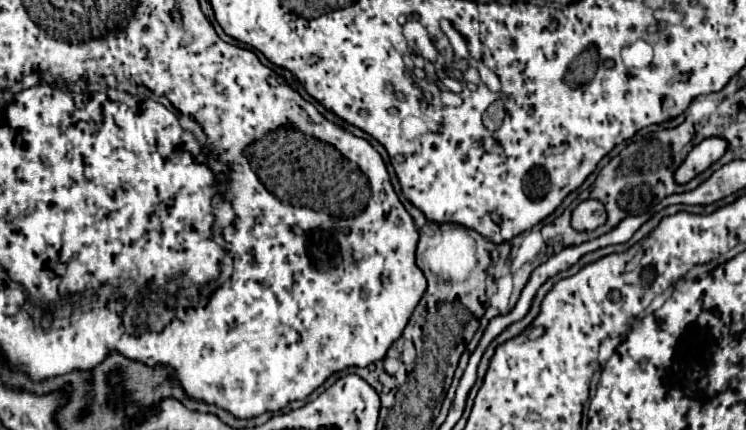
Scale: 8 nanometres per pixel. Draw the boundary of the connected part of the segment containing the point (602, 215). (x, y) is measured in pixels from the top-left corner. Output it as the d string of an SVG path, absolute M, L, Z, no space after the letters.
M584 200L580 202L572 212L572 228L578 232L584 230L596 230L606 222L606 210L604 204L598 200Z

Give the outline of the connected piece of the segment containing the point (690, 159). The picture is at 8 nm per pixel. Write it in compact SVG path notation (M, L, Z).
M706 138L698 146L694 146L694 150L686 156L682 166L676 170L676 182L686 184L694 176L704 172L708 166L712 166L716 160L722 158L722 154L726 152L726 146L728 144L722 138Z

